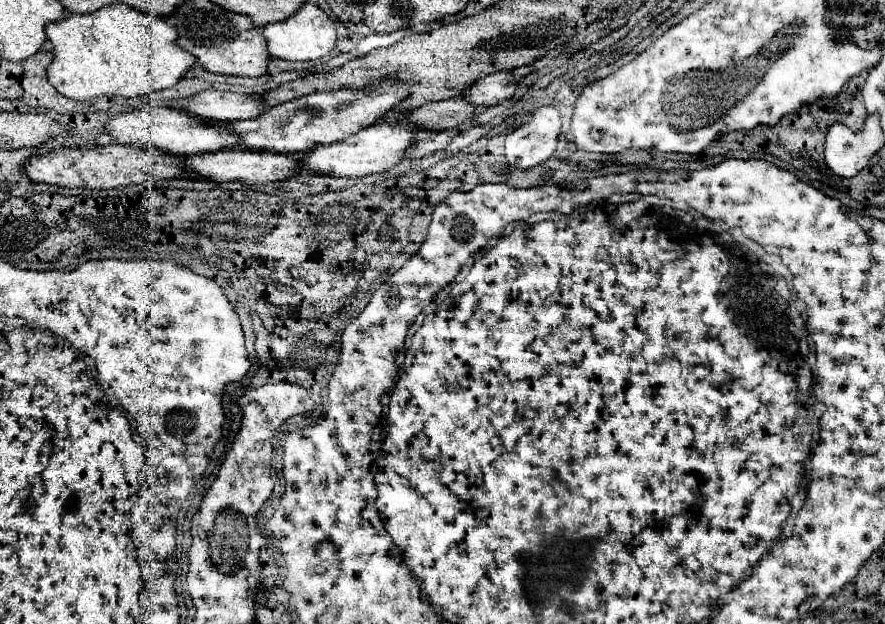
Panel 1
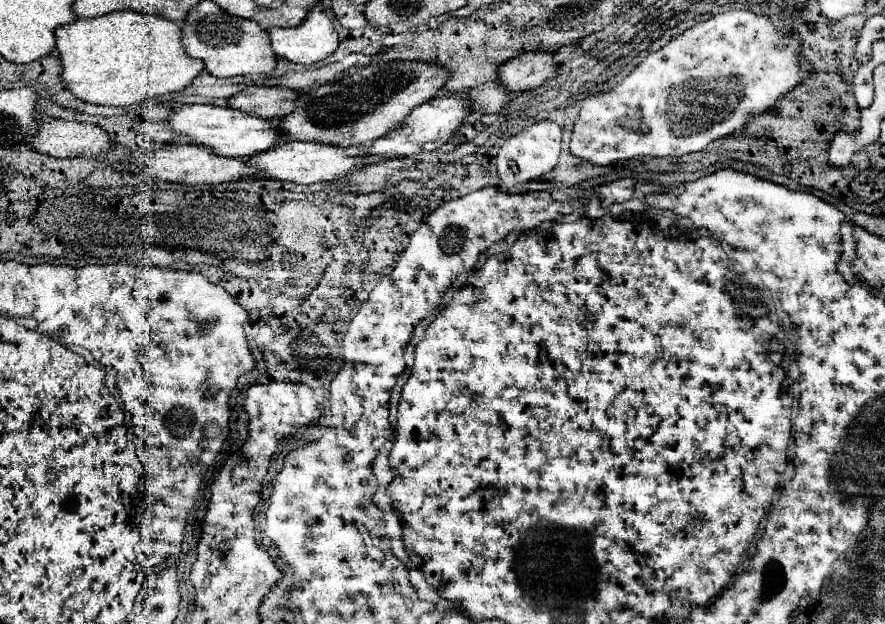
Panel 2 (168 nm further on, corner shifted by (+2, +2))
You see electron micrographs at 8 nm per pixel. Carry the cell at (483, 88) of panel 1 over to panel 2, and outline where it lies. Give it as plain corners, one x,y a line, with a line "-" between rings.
522,53
500,67
496,81
508,91
532,91
558,77
558,71
560,63
554,61
554,53

